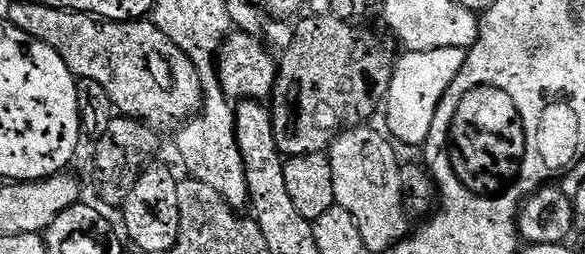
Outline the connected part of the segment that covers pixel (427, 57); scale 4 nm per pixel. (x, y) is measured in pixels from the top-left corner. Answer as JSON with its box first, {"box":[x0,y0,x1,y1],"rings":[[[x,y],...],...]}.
{"box":[385,48,467,147],"rings":[[[437,48],[425,52],[413,50],[404,53],[396,61],[393,80],[385,99],[386,133],[396,143],[404,142],[407,146],[419,147],[426,143],[429,128],[433,128],[433,116],[437,116],[437,104],[443,102],[445,92],[453,84],[457,72],[461,72],[466,59],[467,51],[461,48]]]}

